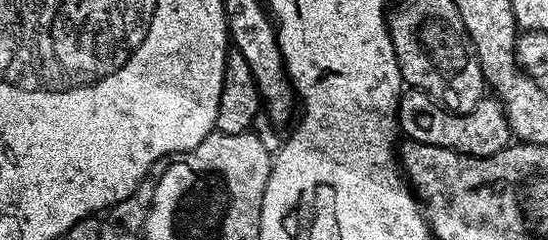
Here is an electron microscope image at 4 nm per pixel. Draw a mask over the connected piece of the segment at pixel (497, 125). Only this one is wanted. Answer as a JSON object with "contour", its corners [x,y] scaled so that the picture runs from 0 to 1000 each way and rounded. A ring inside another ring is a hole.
{"contour":[[[746,371],[734,392],[724,442],[724,508],[739,579],[755,579],[772,604],[801,604],[801,621],[823,621],[839,646],[865,646],[876,663],[911,638],[932,596],[922,446],[905,404],[878,408],[867,454],[841,479],[807,446],[779,383]]]}

